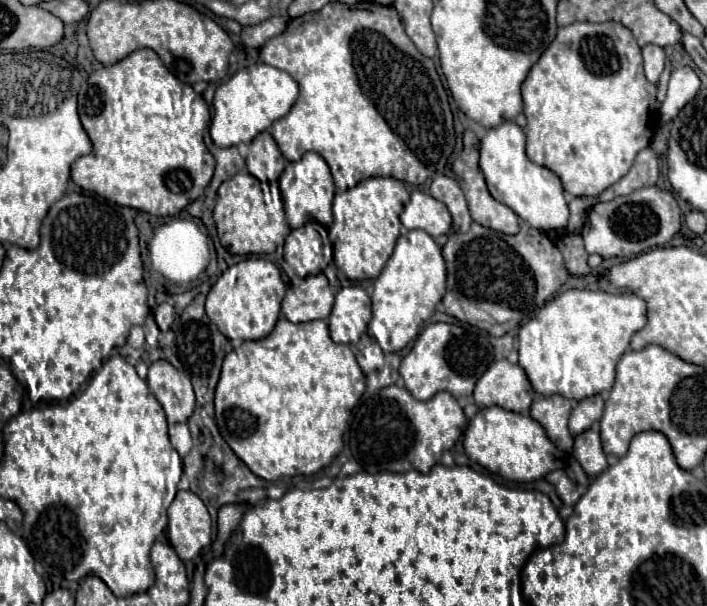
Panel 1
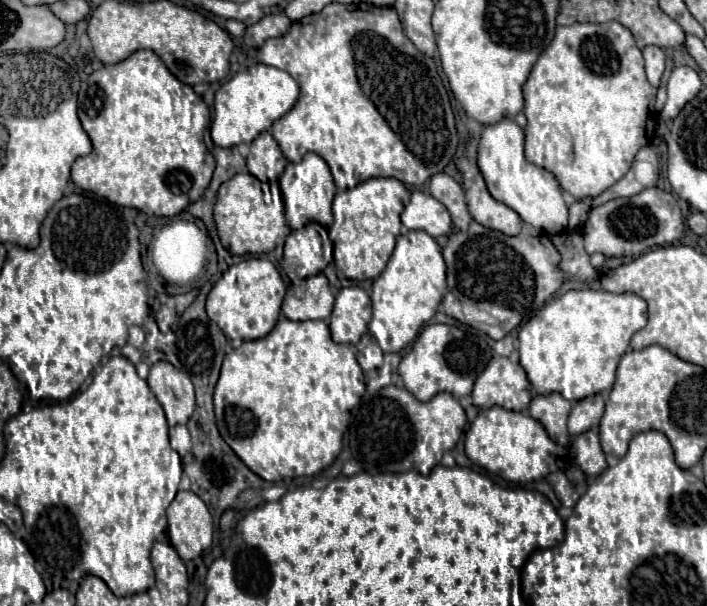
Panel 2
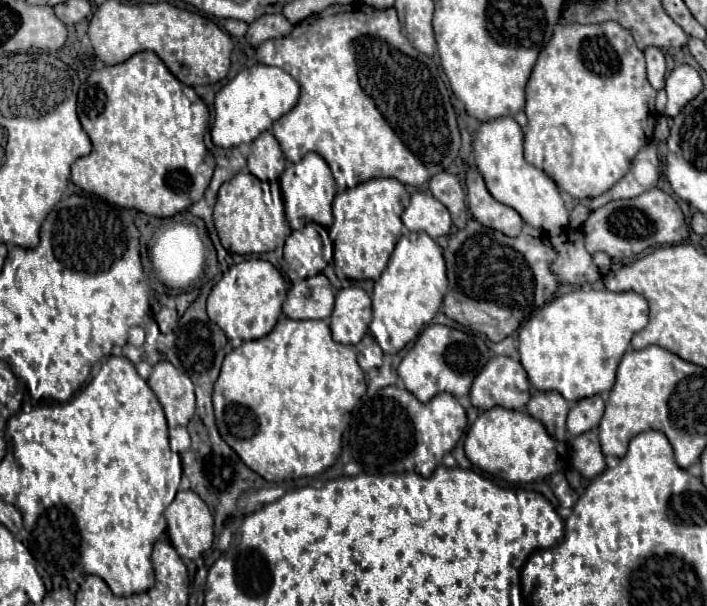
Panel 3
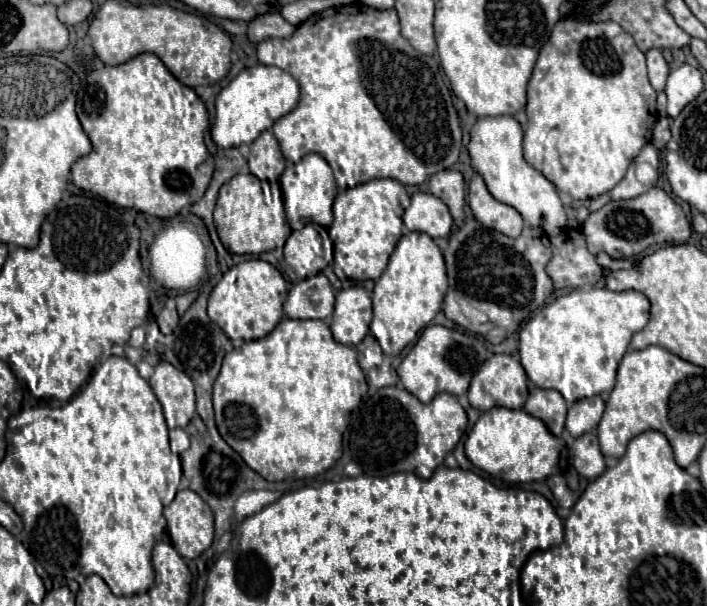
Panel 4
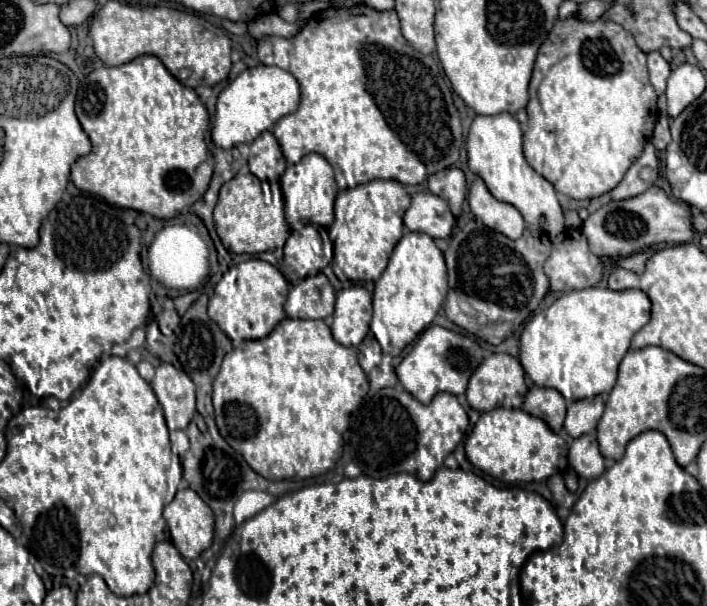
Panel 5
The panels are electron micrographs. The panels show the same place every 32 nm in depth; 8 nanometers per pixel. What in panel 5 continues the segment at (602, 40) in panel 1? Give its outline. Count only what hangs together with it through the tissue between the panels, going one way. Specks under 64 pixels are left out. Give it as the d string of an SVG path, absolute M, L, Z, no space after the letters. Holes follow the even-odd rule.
M558 20L538 50L528 94L524 158L558 192L574 200L590 200L610 192L640 156L644 144L650 142L658 118L656 92L648 80L646 54L636 46L630 32L610 20Z

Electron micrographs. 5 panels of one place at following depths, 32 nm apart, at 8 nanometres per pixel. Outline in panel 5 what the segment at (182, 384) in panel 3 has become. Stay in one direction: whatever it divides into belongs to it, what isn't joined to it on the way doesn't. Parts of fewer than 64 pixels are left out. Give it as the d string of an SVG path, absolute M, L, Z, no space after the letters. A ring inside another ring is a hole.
M162 362L150 382L170 430L184 430L196 413L196 387L187 372Z

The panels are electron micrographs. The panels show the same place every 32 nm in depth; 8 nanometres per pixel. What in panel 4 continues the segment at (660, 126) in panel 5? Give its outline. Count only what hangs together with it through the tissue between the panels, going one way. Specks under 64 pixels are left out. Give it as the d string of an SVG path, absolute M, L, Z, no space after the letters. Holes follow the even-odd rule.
M662 116L656 126L654 126L654 138L652 138L652 144L656 148L662 148L666 146L666 142L670 140L670 130L668 130L668 116Z

